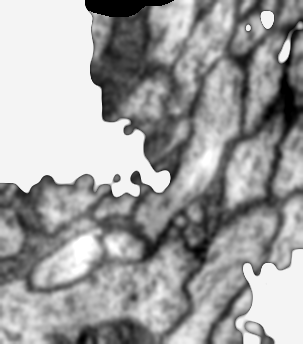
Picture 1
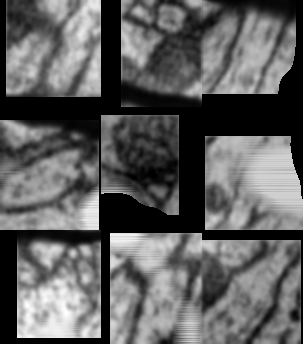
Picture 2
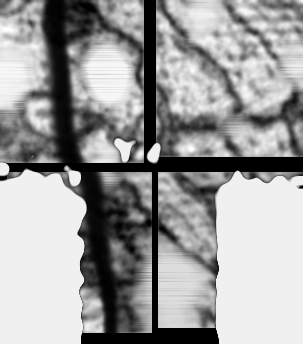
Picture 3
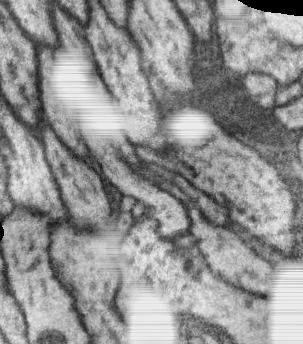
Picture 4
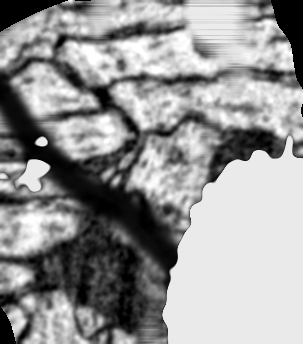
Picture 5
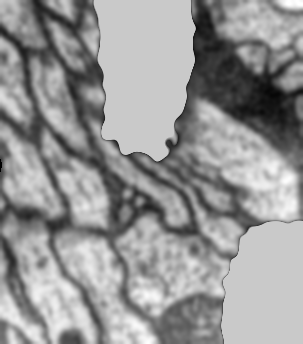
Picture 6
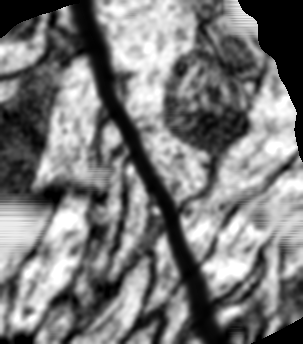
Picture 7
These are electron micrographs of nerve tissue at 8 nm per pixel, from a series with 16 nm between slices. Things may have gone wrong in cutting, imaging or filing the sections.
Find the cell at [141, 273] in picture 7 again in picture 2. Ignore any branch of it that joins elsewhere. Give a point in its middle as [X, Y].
[165, 296]

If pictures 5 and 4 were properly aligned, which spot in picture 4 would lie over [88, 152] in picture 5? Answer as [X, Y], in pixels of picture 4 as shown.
[98, 190]

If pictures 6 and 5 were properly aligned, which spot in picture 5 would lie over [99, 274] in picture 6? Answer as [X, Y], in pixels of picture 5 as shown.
[164, 105]

